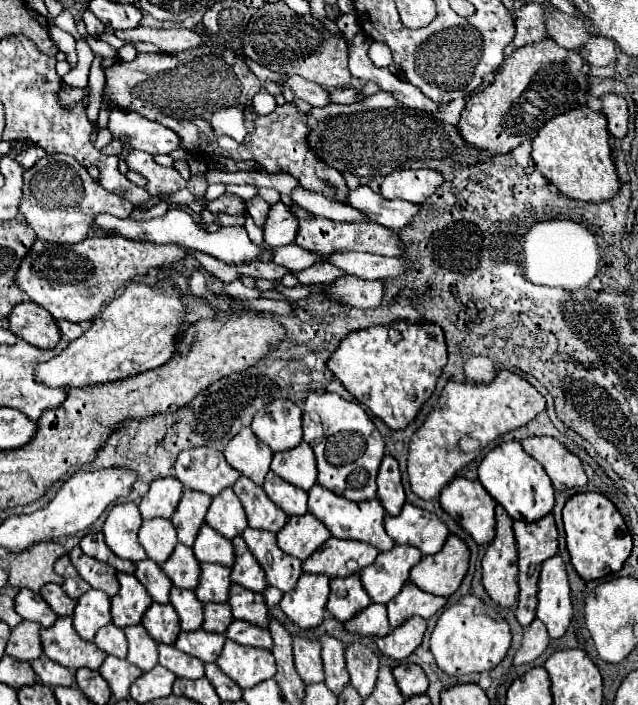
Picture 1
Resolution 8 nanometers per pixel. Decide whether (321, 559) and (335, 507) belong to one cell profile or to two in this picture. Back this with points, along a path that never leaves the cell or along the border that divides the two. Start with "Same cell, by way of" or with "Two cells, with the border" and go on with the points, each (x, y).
Two cells, with the border (332, 536), (341, 539), (359, 540), (360, 542), (367, 542), (368, 544), (375, 546), (379, 550), (379, 552)

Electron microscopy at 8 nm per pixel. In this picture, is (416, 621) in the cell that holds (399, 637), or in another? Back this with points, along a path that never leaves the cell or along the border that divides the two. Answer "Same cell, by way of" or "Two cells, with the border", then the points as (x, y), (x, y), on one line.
Same cell, by way of (408, 629)

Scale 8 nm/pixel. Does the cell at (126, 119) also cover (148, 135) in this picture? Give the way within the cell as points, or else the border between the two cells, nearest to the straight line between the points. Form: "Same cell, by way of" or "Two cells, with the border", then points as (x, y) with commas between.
Same cell, by way of (136, 125)

